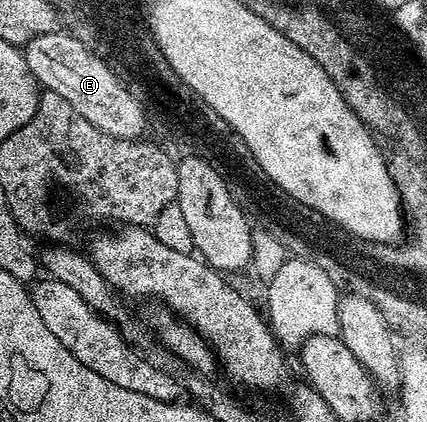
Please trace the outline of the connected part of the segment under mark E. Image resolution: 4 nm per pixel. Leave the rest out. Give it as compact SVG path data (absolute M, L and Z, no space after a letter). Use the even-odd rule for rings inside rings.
M57 32L46 36L34 36L23 47L24 59L30 72L36 77L44 90L53 90L62 96L94 128L106 132L115 138L139 139L144 132L141 129L141 112L136 102L120 89L96 58L89 57L78 40L71 33Z

